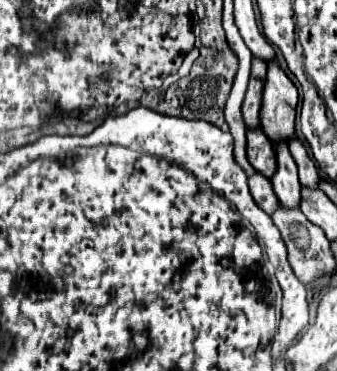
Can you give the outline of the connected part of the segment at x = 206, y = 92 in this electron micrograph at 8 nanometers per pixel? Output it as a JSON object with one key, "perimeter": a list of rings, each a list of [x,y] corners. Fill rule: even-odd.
{"perimeter":[[[201,23],[201,45],[199,45],[199,57],[193,63],[193,67],[187,77],[179,79],[173,87],[167,87],[167,101],[171,101],[171,115],[179,115],[185,119],[203,119],[213,125],[217,125],[223,131],[229,131],[225,117],[223,117],[223,105],[227,101],[227,93],[231,91],[231,81],[237,73],[237,57],[229,47],[223,47],[223,39],[217,37],[217,33],[225,33],[221,23]]]}

